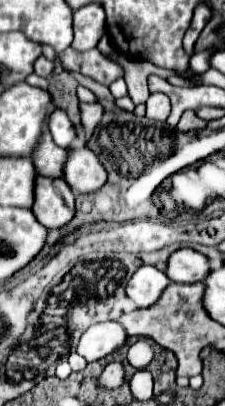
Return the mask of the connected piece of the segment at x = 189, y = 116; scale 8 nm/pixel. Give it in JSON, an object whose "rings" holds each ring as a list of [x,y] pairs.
{"rings":[[[186,110],[180,118],[180,124],[178,124],[178,130],[180,132],[190,132],[190,130],[202,130],[204,128],[204,120],[198,120],[196,114],[192,110]]]}

